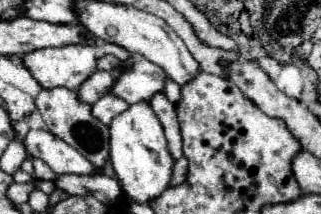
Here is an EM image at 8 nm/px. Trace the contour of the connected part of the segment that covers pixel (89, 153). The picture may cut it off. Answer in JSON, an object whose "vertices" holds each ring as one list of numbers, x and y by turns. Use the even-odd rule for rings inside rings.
{"vertices":[[57,86,57,88,43,88,39,96,35,98,35,106,39,114,43,116,43,122,51,134,71,144,75,150,79,150,87,160,95,162,95,166,103,166,109,156,109,126,105,126,101,120,97,120,91,114,91,104,81,102,77,98,75,90]]}

